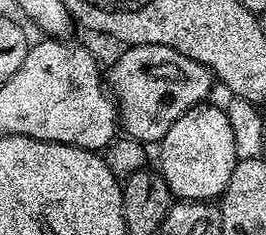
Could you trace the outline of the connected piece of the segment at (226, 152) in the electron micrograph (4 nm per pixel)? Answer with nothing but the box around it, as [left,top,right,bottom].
[157,101,239,203]

